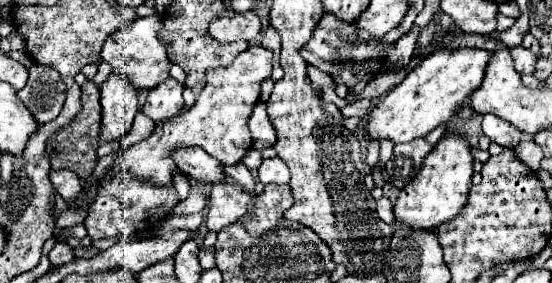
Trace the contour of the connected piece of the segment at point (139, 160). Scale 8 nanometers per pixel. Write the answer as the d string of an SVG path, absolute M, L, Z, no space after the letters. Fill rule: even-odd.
M249 47L241 53L229 67L215 67L205 71L205 87L197 97L195 107L181 111L179 117L173 117L161 125L157 125L155 133L145 141L129 147L111 167L111 171L121 171L123 167L131 167L135 173L151 177L157 185L173 185L171 183L171 169L173 147L201 147L209 155L215 155L223 165L239 163L247 151L251 149L251 131L249 131L249 117L253 107L259 101L261 83L271 77L271 51L265 47Z

